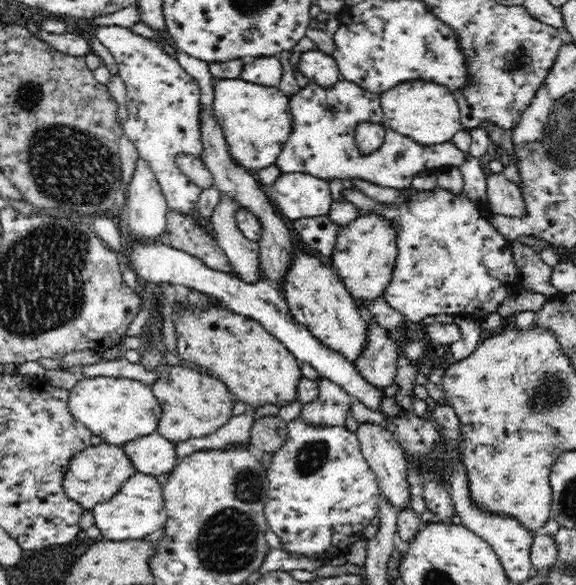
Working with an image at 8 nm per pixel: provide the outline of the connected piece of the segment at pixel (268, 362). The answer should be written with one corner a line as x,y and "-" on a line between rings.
195,289
186,295
192,309
179,311
182,317
175,325
177,355
224,382
236,401
254,409
266,403
284,407
296,400
303,372
295,354
260,322
229,309
212,308
205,295

